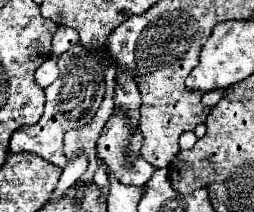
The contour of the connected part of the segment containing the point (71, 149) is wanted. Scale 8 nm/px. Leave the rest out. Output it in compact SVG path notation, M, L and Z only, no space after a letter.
M105 66L103 70L105 70L105 80L107 80L107 92L105 92L105 98L103 98L95 118L89 122L89 126L69 130L65 134L65 156L75 158L79 152L85 152L85 156L89 160L89 166L87 166L85 174L81 176L79 184L93 184L95 170L99 168L99 158L95 156L95 142L97 142L105 122L113 114L113 88L115 88L117 70L113 66Z

